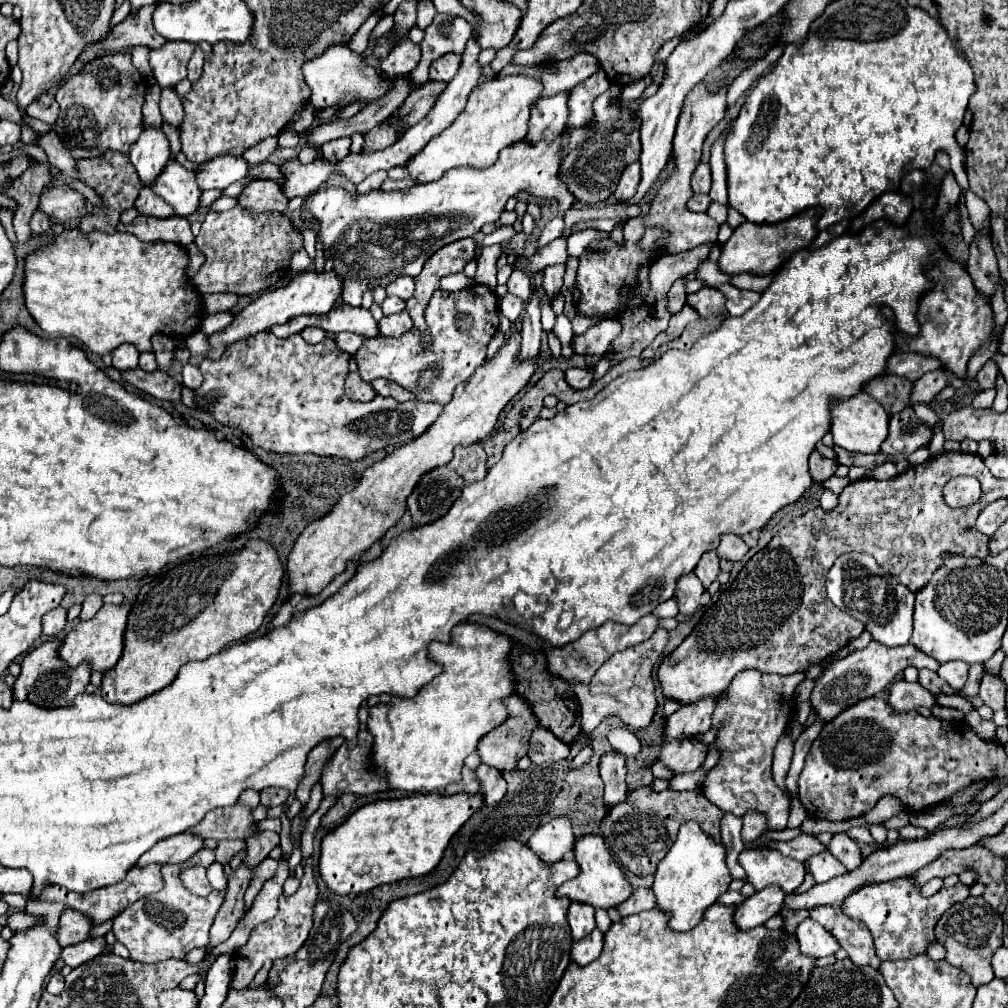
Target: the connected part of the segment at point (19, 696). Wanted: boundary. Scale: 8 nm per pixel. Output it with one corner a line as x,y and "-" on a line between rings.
47,642
43,646
37,646
23,658
21,674
13,684
15,700
27,700
41,708
63,708
63,706
71,706
73,698
85,692
85,686
89,684
91,678
89,666
79,664
77,668
69,668
67,664
57,660
57,646
59,642

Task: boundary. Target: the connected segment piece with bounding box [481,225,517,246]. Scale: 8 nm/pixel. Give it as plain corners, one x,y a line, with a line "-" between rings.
501,225
491,234
484,236
481,241
484,246
491,246
494,244
510,241
516,234
517,233
512,228
512,225

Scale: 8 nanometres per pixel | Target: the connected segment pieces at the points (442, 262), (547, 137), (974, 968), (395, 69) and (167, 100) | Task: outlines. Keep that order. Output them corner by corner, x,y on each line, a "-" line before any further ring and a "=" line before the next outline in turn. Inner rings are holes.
465,238
457,240
453,244
447,244
445,248
439,248
427,262
421,274
415,278
417,288
415,294
407,300
407,312
413,316
413,326
419,330
425,330
425,318
423,312
427,308
427,302
431,294
439,288
439,280
447,274
463,272
463,266
475,258
475,240
=
559,92
551,98
541,98
531,108
527,144
553,142
567,124
567,92
=
969,896
967,900
953,904
953,908
949,908
935,926
935,938
947,950
945,960
951,966
957,966
963,972
967,972
971,976
973,986
987,984
995,978
991,968
991,956
1003,944
1001,932
1003,932
1001,916
981,896
=
401,40
401,44
397,44
397,48
391,50
391,54
381,62
381,70
387,76
403,76
409,74
411,70
415,70
415,66
419,64
421,58
421,48
419,44
413,44
411,40
=
173,88
161,90
161,116
163,116
163,124
171,124
175,128
181,128
183,104

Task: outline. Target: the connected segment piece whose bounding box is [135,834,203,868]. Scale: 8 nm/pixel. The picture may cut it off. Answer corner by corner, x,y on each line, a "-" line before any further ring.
191,834
169,836
169,840
159,840
135,866
145,868
149,864
183,864
189,856
203,848
203,840

